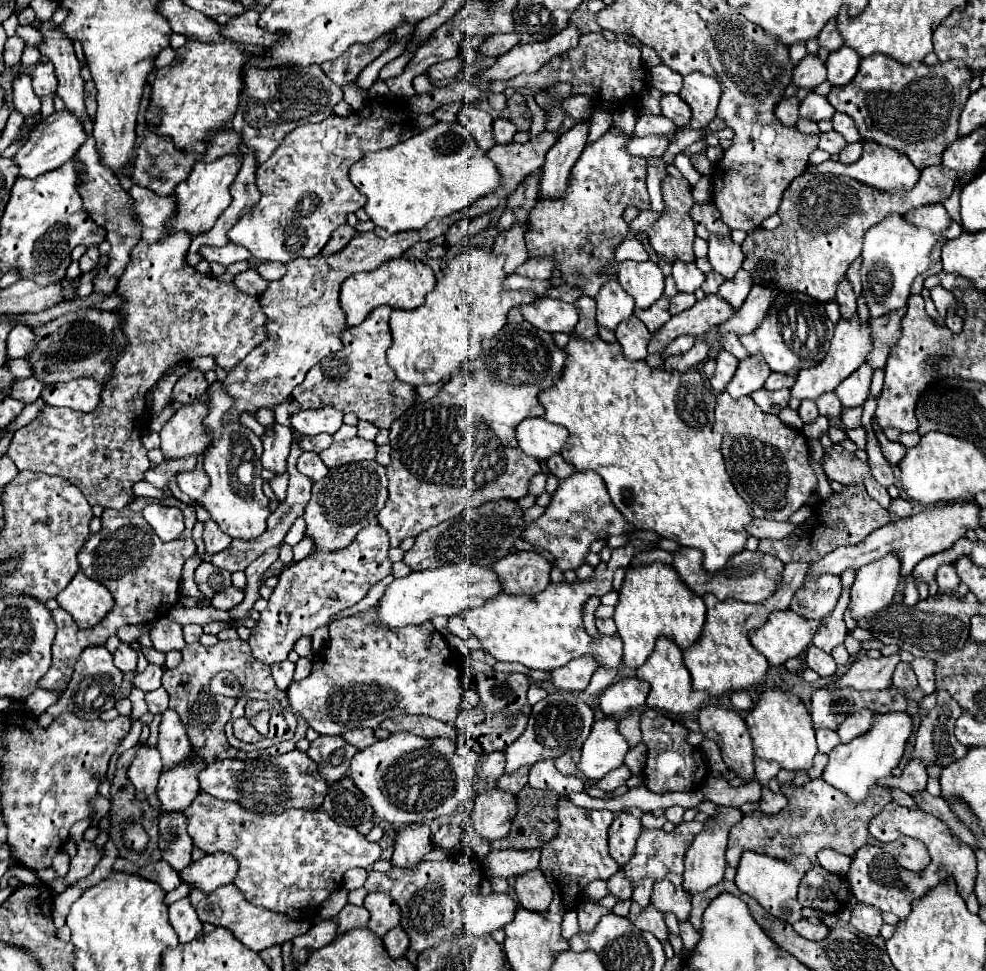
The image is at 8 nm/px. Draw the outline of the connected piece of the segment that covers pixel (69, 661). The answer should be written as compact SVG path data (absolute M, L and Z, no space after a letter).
M133 497L131 503L127 503L121 511L117 509L105 509L103 511L103 527L99 533L89 535L85 547L79 551L79 565L81 571L91 577L97 583L103 583L109 591L113 591L115 607L111 613L91 629L81 631L73 619L67 619L67 613L59 607L53 611L53 619L57 623L57 635L53 641L53 663L47 671L47 675L39 681L39 687L43 689L65 689L73 667L81 655L81 651L89 645L105 645L105 641L117 633L123 625L137 625L137 623L153 623L159 617L163 617L181 597L181 569L183 563L195 555L197 547L191 537L191 529L195 523L195 511L185 505L183 501L175 497L159 499L161 505L175 505L185 515L185 531L173 539L173 541L161 541L153 527L143 519L141 511L145 505L155 503L157 499L143 499Z

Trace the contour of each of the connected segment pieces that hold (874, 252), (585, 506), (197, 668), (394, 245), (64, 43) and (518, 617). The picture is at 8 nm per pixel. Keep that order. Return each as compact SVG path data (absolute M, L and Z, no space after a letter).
M889 215L879 225L871 227L863 237L863 263L861 263L861 283L863 283L863 297L869 307L871 317L883 317L891 311L903 309L911 295L913 279L931 265L929 253L939 239L953 239L962 233L962 226L953 221L943 235L933 235L927 229L917 229L909 225L899 215Z
M583 471L559 481L559 487L553 493L547 511L537 521L531 521L523 535L531 545L547 549L555 557L555 565L561 571L569 571L579 569L585 563L589 547L595 539L607 539L609 535L631 531L635 529L613 507L603 479L593 471Z
M243 639L217 641L213 647L205 647L197 641L197 643L185 645L181 649L181 653L183 653L183 661L175 669L165 669L163 687L167 689L167 693L171 697L169 707L181 715L181 721L187 727L187 735L189 735L193 749L199 755L203 755L207 763L221 761L221 759L233 759L233 757L245 759L247 757L245 751L231 747L225 737L225 723L231 719L231 710L235 706L236 698L213 695L209 691L209 679L213 675L217 675L219 671L231 671L231 673L235 673L243 691L255 691L255 689L267 691L287 709L289 707L287 697L283 691L279 691L275 687L273 677L271 677L271 669L267 665L259 663L257 659L253 659L249 645Z
M461 211L457 215L449 215L445 219L433 219L429 225L425 225L419 231L401 231L401 233L391 235L385 229L377 227L369 233L355 235L355 239L343 251L339 251L335 255L329 255L329 257L317 255L313 259L303 257L303 259L295 259L295 261L287 263L287 273L279 281L269 283L267 291L261 295L261 307L267 315L267 339L259 347L255 347L225 379L225 389L229 391L229 395L235 397L231 415L237 419L241 411L255 413L259 407L275 407L277 403L281 403L283 399L287 399L291 395L293 387L305 379L307 371L313 365L317 365L325 355L341 351L341 347L343 347L341 331L345 331L347 323L345 323L345 311L339 305L339 287L349 275L353 275L355 271L377 269L381 263L401 257L401 253L405 249L409 249L411 245L415 245L417 241L431 241L435 237L441 237L457 221L461 221Z
M43 21L39 25L45 43L39 45L41 55L49 57L49 61L55 65L55 75L59 79L59 89L57 95L65 101L65 107L69 111L73 111L75 115L79 115L79 119L85 125L85 131L93 129L91 119L85 113L85 105L83 105L83 79L79 75L79 61L75 57L73 51L73 43L69 43L69 39L55 29L55 25L51 21Z
M599 571L599 581L587 583L551 583L537 595L507 595L499 593L487 599L481 607L467 611L467 627L497 661L517 661L529 669L553 671L567 665L571 659L591 655L599 667L619 669L623 663L623 643L617 635L591 637L583 627L583 603L589 597L601 597L611 591L613 571Z

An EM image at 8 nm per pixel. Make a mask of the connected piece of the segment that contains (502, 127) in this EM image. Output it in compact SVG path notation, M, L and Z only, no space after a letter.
M495 119L493 121L493 133L495 133L495 141L505 145L505 143L513 141L513 135L517 133L517 127L509 119Z

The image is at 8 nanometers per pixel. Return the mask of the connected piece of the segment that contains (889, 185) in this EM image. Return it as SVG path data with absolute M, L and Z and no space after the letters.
M865 141L863 143L863 155L859 161L851 163L851 165L843 165L841 161L825 161L821 165L815 165L811 167L809 165L809 171L813 173L833 173L833 175L849 175L857 181L861 181L863 185L869 185L873 189L879 189L879 191L885 191L885 193L895 193L895 191L911 191L913 185L917 183L919 179L919 173L913 163L909 163L909 159L899 153L899 151L893 151L891 147L881 147L873 141Z

